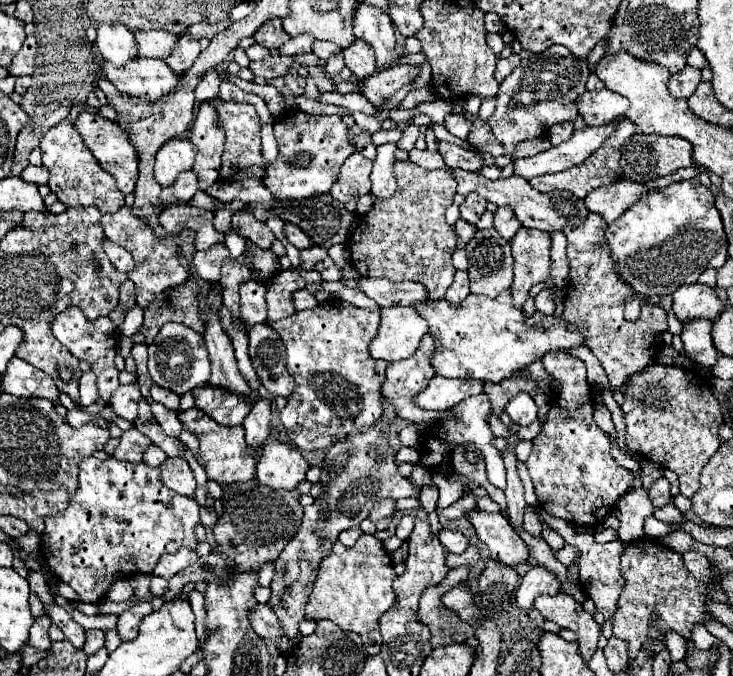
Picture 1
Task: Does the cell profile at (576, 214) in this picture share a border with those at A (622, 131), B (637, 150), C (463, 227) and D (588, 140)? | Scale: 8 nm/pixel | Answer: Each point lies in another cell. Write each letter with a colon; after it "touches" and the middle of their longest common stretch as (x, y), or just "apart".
A: touches (554, 190)
B: apart
C: apart
D: touches (522, 177)

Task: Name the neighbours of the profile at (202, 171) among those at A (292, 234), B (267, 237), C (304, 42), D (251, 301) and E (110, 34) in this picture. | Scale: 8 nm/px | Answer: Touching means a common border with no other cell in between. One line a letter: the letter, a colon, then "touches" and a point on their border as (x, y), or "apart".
A: apart
B: apart
C: apart
D: apart
E: apart

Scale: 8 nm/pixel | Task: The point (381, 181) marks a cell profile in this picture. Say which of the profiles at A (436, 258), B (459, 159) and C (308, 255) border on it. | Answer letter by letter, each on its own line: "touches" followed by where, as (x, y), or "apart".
A: touches (395, 183)
B: apart
C: apart

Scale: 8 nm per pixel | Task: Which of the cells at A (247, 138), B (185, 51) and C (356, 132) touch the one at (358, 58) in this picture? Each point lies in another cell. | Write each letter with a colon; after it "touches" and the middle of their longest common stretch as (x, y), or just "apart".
A: apart
B: apart
C: apart

